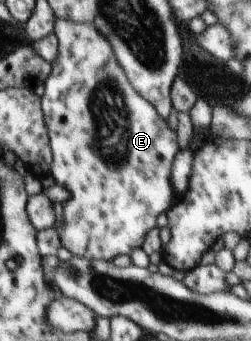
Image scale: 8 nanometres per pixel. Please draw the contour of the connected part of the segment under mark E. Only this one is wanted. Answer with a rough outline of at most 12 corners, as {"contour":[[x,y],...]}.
{"contour":[[94,24],[41,108],[61,244],[112,261],[179,198],[177,132]]}

